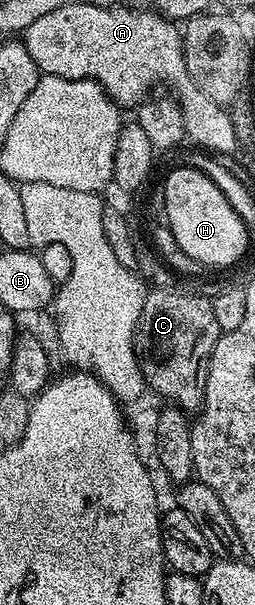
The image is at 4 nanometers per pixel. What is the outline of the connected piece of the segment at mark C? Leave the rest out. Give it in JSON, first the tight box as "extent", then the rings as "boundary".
{"extent":[134,287,219,413],"boundary":[[[151,287],[144,298],[144,310],[140,310],[134,335],[134,348],[138,351],[138,363],[142,365],[147,385],[167,396],[170,399],[167,401],[183,412],[197,413],[204,402],[208,366],[219,335],[214,301],[209,295]]]}

